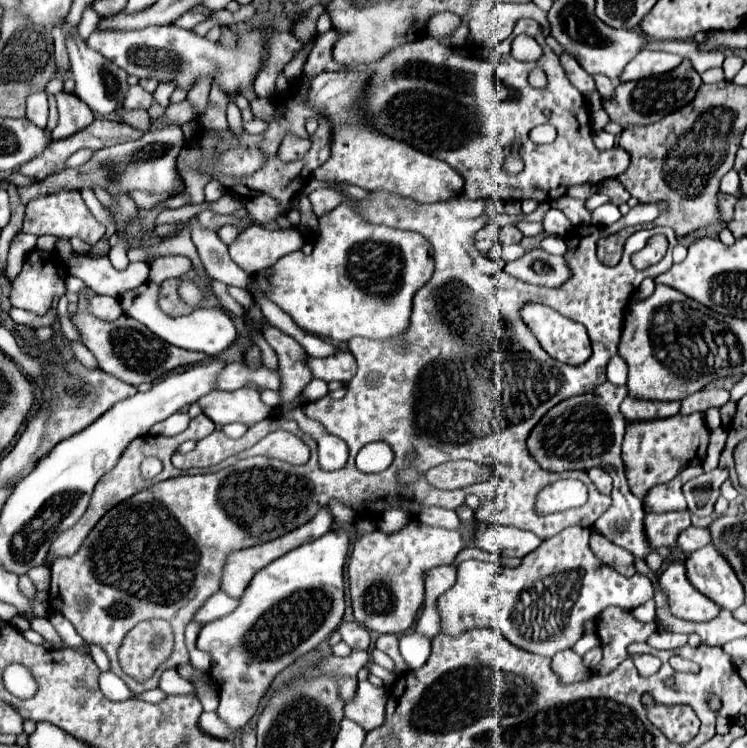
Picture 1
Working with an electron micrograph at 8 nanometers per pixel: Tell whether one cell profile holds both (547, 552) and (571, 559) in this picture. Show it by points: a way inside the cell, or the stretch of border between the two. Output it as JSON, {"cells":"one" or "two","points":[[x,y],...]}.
{"cells":"one","points":[[557,561]]}

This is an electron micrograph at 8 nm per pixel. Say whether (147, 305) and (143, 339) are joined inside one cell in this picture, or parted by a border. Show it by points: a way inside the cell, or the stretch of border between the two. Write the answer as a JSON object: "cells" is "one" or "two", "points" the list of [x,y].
{"cells":"two","points":[[123,314],[138,320],[141,324],[147,326],[155,336],[162,338],[165,342],[179,348],[202,352],[209,358]]}

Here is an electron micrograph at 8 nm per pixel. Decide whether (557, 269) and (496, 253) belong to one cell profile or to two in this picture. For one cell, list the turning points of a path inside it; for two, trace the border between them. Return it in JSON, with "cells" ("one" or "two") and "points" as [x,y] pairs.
{"cells":"two","points":[[508,261],[516,260],[518,259],[518,257],[527,254],[527,252],[529,251]]}

